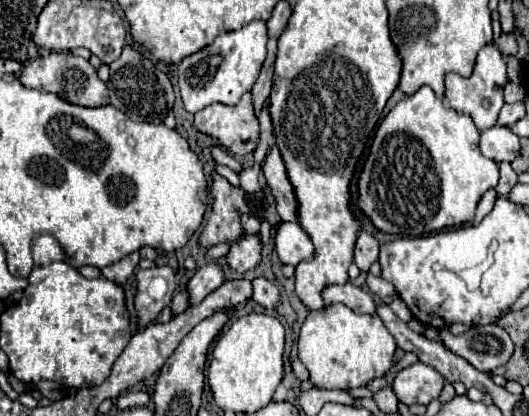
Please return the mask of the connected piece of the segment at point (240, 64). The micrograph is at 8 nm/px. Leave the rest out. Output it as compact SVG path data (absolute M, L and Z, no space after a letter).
M250 22L248 26L220 34L212 44L186 56L178 64L178 86L184 108L188 112L198 112L208 104L220 102L226 106L236 106L240 98L252 90L262 62L266 58L266 22Z

